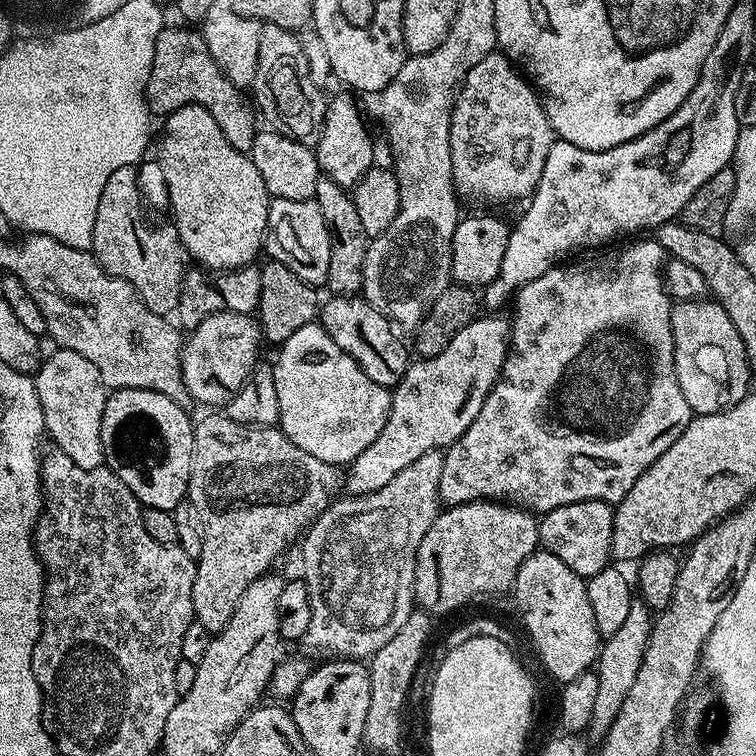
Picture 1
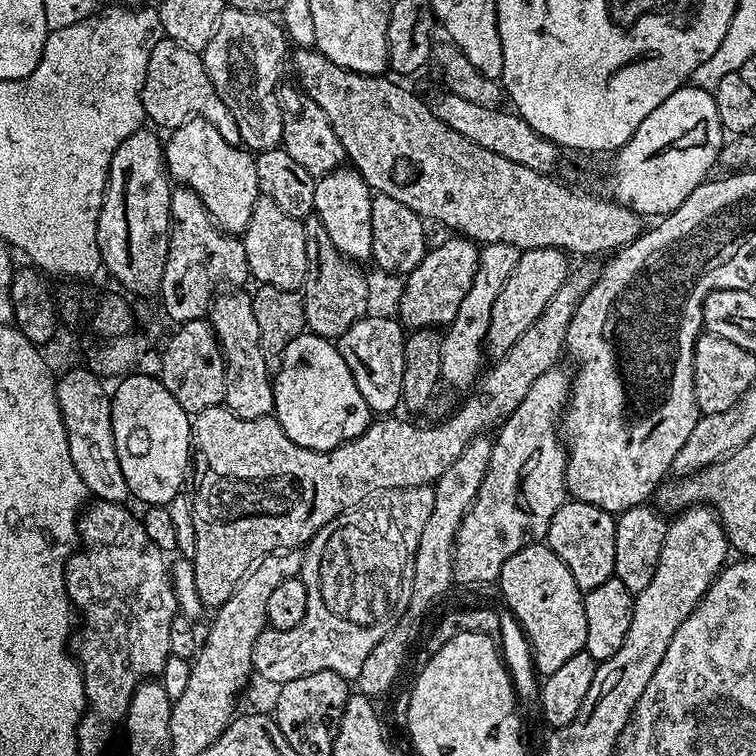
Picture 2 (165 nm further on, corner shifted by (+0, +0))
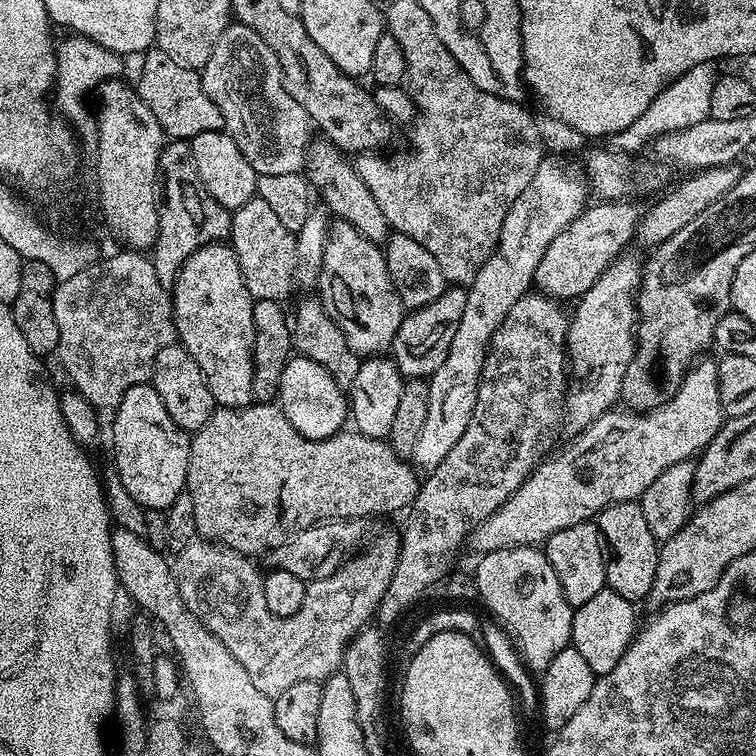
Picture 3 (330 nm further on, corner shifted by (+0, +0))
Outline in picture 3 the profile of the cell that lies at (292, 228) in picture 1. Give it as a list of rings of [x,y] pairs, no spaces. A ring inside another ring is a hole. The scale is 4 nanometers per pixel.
[[[252,196],[250,202],[232,212],[230,243],[236,251],[238,266],[242,266],[242,278],[253,301],[287,301],[296,280],[296,237],[293,232],[286,230],[286,226],[282,226],[278,214],[274,214],[274,210],[270,210],[270,205],[262,202],[260,196]]]

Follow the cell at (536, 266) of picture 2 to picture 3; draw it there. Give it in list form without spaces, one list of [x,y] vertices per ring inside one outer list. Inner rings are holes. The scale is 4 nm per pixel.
[[[625,198],[615,202],[596,202],[596,205],[585,207],[578,218],[574,218],[574,222],[570,222],[570,226],[566,226],[566,230],[562,230],[562,234],[558,234],[558,238],[554,238],[554,242],[550,242],[550,247],[546,249],[546,254],[542,254],[542,262],[538,262],[538,270],[536,271],[535,287],[539,289],[545,296],[550,296],[554,300],[567,302],[567,300],[575,301],[577,298],[584,296],[586,290],[590,290],[590,286],[594,286],[594,282],[598,282],[598,278],[607,270],[614,261],[619,259],[628,242],[636,236],[636,228],[641,220],[642,208],[639,207],[631,199]]]

